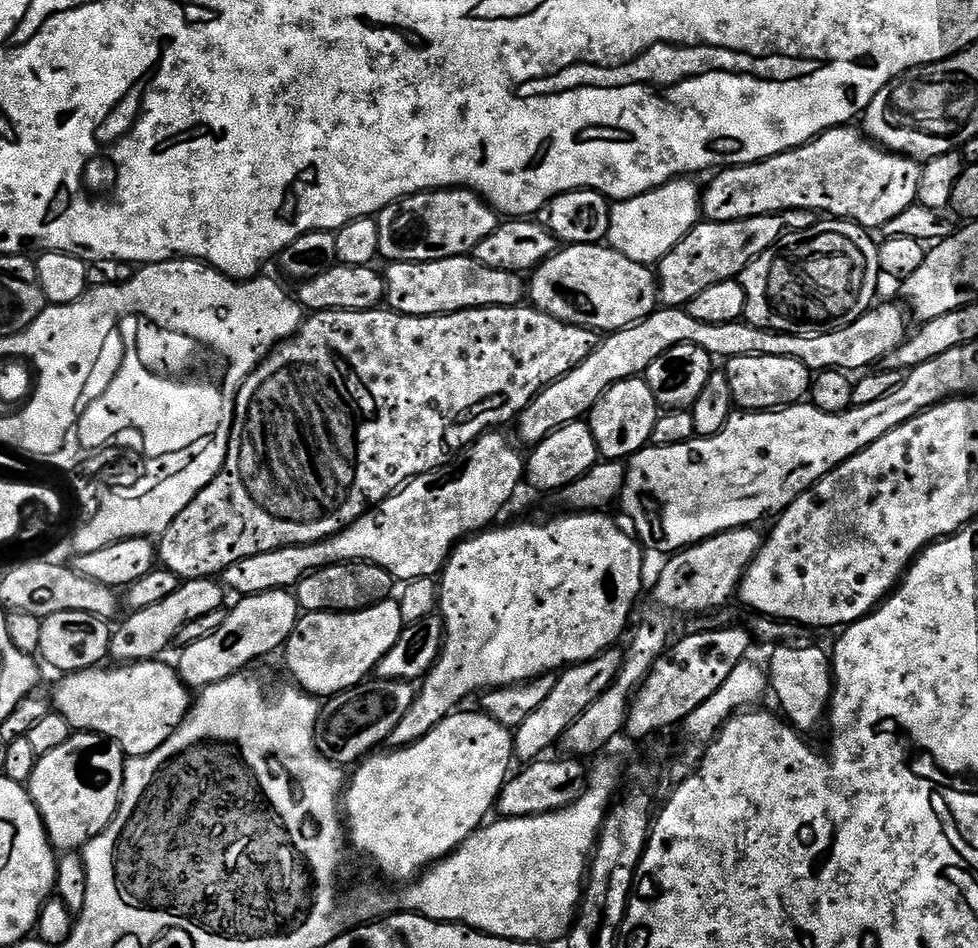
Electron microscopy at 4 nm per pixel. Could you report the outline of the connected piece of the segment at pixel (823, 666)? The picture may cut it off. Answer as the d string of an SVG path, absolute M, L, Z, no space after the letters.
M793 642L771 649L772 657L766 663L766 675L771 695L776 695L780 703L779 711L783 719L797 732L809 734L820 723L825 723L832 703L832 661L827 651L823 652L816 644Z

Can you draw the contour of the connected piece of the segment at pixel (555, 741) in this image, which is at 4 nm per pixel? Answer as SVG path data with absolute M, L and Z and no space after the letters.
M613 646L608 651L598 654L581 664L571 665L556 676L556 685L554 690L534 710L534 714L526 717L522 723L514 730L514 756L520 762L535 762L545 755L548 747L559 745L560 735L572 725L574 718L586 710L600 695L607 690L616 680L621 666L624 665L624 657L621 649Z

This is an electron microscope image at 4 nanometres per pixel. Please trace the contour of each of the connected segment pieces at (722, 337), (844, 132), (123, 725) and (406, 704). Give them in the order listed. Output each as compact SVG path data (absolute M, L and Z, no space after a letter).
M877 303L866 315L858 318L850 326L839 328L826 334L818 334L817 336L795 336L794 334L786 334L785 332L771 332L770 330L756 328L753 324L741 322L740 320L735 320L729 324L698 322L698 318L694 318L684 308L657 307L656 311L652 315L647 316L646 319L640 320L636 324L631 324L628 328L620 328L616 332L607 333L597 343L596 349L586 358L586 362L582 362L577 368L566 373L560 380L555 380L550 386L543 388L521 410L514 424L517 436L515 436L515 439L517 441L520 439L521 442L519 441L519 443L521 445L528 444L527 446L535 446L541 444L554 430L558 430L567 424L583 421L588 413L591 412L594 405L602 398L602 394L606 394L606 390L610 390L610 386L614 386L623 380L643 377L647 373L650 362L654 362L654 358L662 358L662 354L666 354L666 350L670 350L674 346L682 346L683 344L698 346L702 350L709 352L713 358L724 356L723 359L725 361L742 358L743 356L785 356L786 358L794 358L807 366L809 372L813 374L829 370L856 374L861 370L871 369L887 358L906 339L910 332L910 327L908 328L907 322L904 321L904 316L906 317L905 309L899 303L897 303L898 305L879 304Z
M852 126L832 128L801 148L792 148L788 152L771 156L769 160L729 166L717 171L713 175L716 177L709 182L708 188L706 184L702 192L703 219L713 224L721 224L755 216L769 216L775 212L810 210L828 218L852 220L861 228L883 229L884 224L890 222L890 218L898 218L902 210L917 203L921 165L906 156L898 156L881 148L879 144L869 140L863 131L855 132L854 129Z
M157 658L112 668L97 666L85 672L69 672L61 679L64 681L57 686L56 693L50 696L51 703L72 730L93 732L118 742L125 757L145 756L158 750L158 746L174 734L194 703L179 671L164 662Z
M372 678L336 696L327 697L316 723L317 750L334 764L355 765L387 741L398 722L402 722L402 714L410 710L416 694L417 689L407 680Z

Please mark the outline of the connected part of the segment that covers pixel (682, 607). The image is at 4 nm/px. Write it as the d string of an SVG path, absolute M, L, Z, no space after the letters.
M752 526L720 532L717 536L675 553L660 572L652 596L660 608L677 608L680 612L708 614L725 607L728 599L737 595L740 579L752 564L762 543L762 536Z

